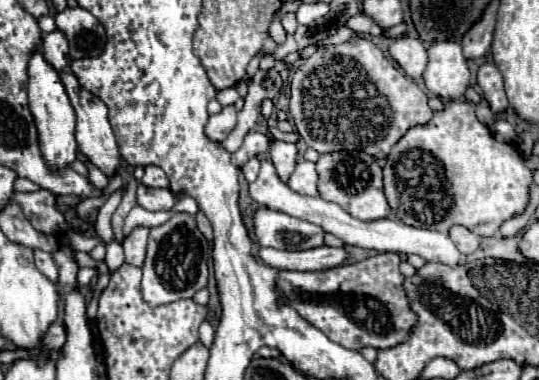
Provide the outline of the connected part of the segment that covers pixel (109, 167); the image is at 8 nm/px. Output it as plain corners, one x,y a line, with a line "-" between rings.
63,70
61,72
61,82
65,86
65,92
75,108
75,114
77,114
77,132
75,132
75,138
77,138
77,144
79,144
79,150
81,154
87,156
87,160
97,166
107,178
115,176
119,172
119,166
121,166
121,154
119,154
119,146
115,142
115,136
113,136
113,130
109,126
109,120
107,120
107,106
93,94
89,94
87,90
81,90
77,78
73,78
73,74
69,70

